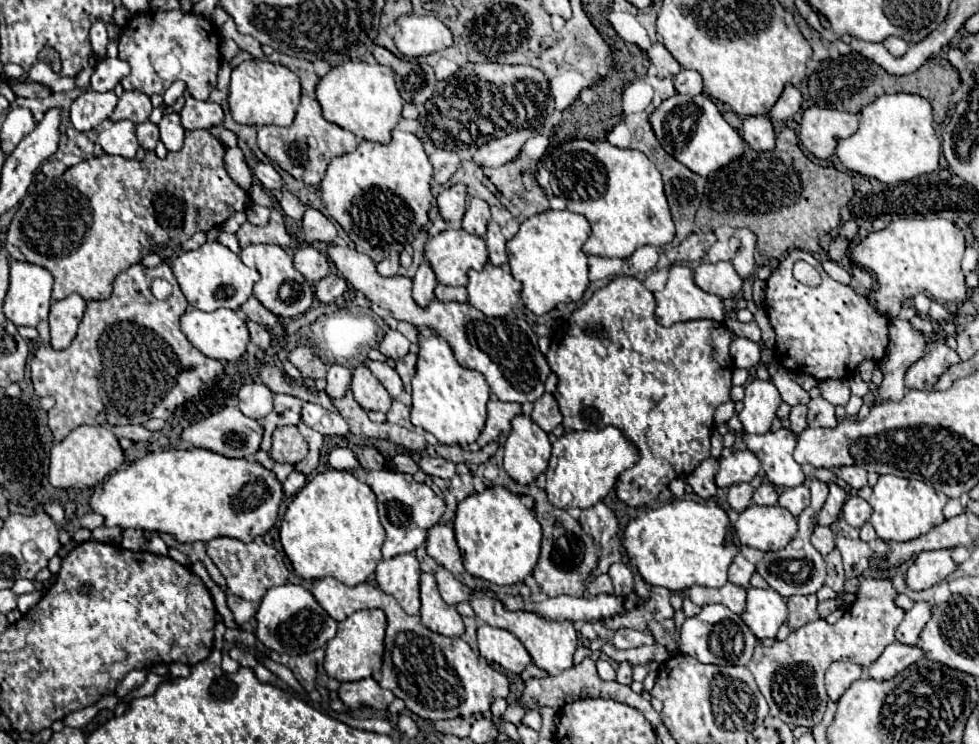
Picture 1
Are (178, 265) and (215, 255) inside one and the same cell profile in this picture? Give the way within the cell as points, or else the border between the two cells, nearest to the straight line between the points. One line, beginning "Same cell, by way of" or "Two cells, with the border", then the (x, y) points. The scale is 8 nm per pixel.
Same cell, by way of (190, 275)

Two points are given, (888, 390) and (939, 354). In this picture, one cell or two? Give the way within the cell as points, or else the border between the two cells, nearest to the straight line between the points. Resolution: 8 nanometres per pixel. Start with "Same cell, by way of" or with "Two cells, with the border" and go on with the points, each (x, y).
Two cells, with the border (906, 390), (905, 375), (909, 367), (919, 361), (919, 359), (922, 359), (926, 355), (926, 350), (934, 342)

